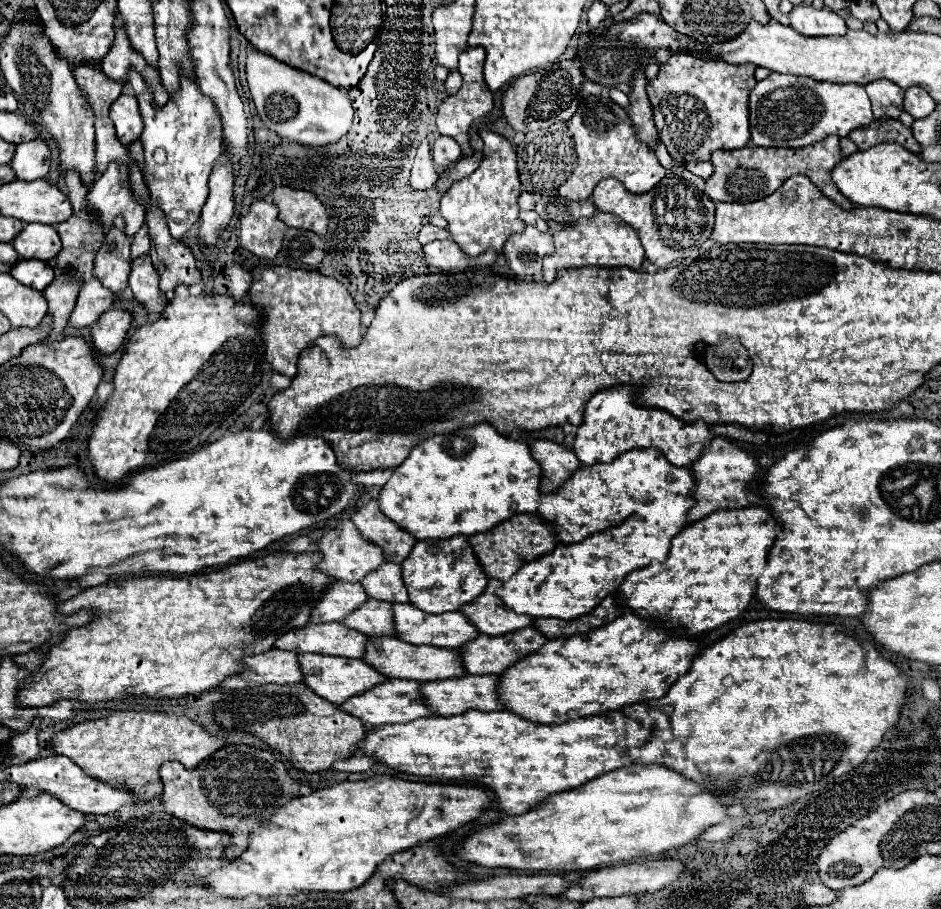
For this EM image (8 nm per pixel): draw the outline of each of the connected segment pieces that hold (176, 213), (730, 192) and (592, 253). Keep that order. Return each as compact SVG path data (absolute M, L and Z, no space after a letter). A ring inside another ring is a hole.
M129 71L129 83L139 101L145 125L139 137L143 145L143 179L151 193L151 201L165 213L171 237L181 239L199 219L209 195L209 175L215 161L223 155L221 121L211 99L189 79L181 79L179 93L173 95L165 107L153 103L151 89L143 83L137 71Z
M825 137L825 141L807 145L803 149L765 149L765 147L743 147L735 151L715 151L711 155L711 163L715 167L713 175L705 181L705 195L713 201L757 201L761 197L771 195L775 189L781 187L781 183L791 175L807 175L831 201L835 201L843 209L851 209L853 203L845 199L835 183L831 181L833 167L841 161L839 151L839 139L837 137Z
M595 213L591 219L579 219L573 225L553 233L555 251L543 259L543 277L547 283L555 281L559 269L577 269L577 267L629 267L637 271L645 259L645 251L637 233L627 223L615 219L613 215Z

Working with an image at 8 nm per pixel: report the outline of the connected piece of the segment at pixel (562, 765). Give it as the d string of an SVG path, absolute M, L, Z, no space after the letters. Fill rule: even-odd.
M469 711L455 717L433 715L403 725L375 727L359 749L391 769L417 777L483 783L497 793L501 811L523 815L543 805L551 795L577 789L607 771L631 765L625 753L649 739L651 729L623 711L581 717L561 725L533 723L509 711Z

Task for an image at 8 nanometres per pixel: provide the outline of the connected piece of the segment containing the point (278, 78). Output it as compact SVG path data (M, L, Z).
M251 49L247 55L247 83L259 119L279 137L309 147L323 147L337 143L337 139L341 139L351 127L353 107L347 91L323 83L315 75L287 67L285 63L279 63L277 59L255 49Z

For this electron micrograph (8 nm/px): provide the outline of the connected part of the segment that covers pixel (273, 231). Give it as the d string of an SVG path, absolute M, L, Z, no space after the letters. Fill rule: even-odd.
M255 201L249 215L241 217L239 247L261 259L273 259L279 253L283 235L285 223L279 221L277 207L273 203Z

